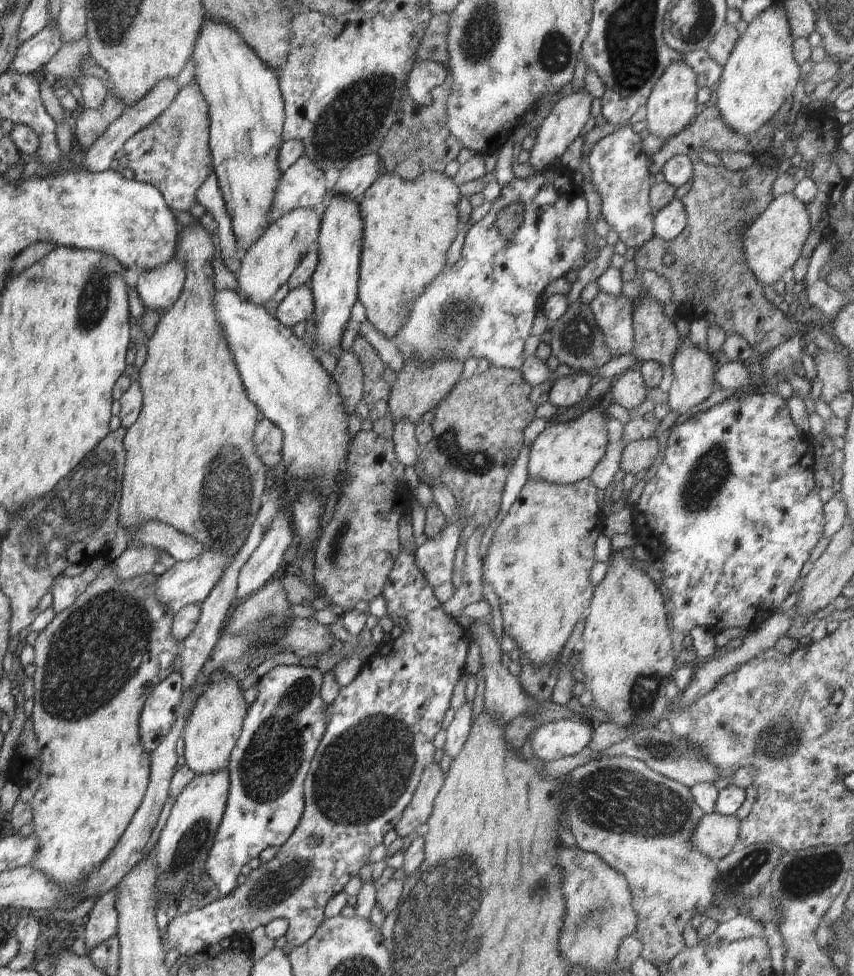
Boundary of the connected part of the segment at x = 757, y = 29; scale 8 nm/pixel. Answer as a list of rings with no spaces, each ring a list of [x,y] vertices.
[[[782,5],[767,6],[738,37],[718,81],[716,100],[728,126],[741,135],[755,133],[773,118],[788,96],[793,96],[800,67],[793,57],[794,36]]]

